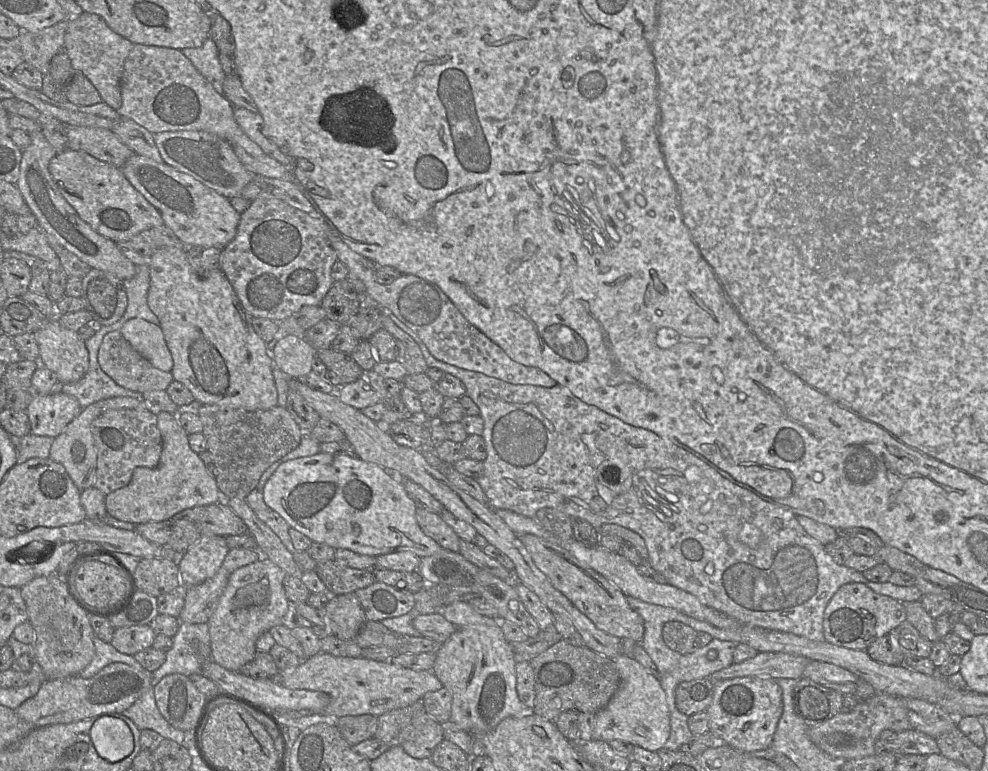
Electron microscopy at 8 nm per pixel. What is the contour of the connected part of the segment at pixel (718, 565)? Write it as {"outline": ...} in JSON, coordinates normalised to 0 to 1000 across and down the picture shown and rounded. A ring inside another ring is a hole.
{"outline":[[[392,405],[392,407],[402,424],[413,433],[424,447],[432,475],[434,477],[442,477],[449,484],[454,484],[466,492],[471,499],[472,512],[484,525],[486,532],[485,538],[490,545],[488,565],[492,575],[493,593],[489,598],[489,615],[486,620],[482,621],[482,624],[490,637],[494,647],[494,655],[497,659],[516,661],[536,672],[540,672],[544,663],[549,659],[559,659],[573,667],[578,673],[592,674],[602,685],[607,684],[610,680],[624,680],[636,685],[652,699],[656,712],[656,730],[662,739],[674,750],[676,757],[701,770],[713,785],[738,799],[751,811],[798,820],[813,825],[822,831],[835,831],[833,821],[835,789],[846,767],[854,757],[861,755],[872,756],[886,769],[900,773],[915,783],[931,780],[933,777],[934,770],[926,760],[908,760],[901,755],[885,756],[878,752],[871,742],[854,733],[848,733],[841,721],[835,716],[833,706],[820,695],[813,684],[811,684],[807,674],[807,669],[802,661],[771,649],[763,639],[745,629],[739,624],[741,619],[737,613],[714,594],[695,585],[655,556],[635,550],[627,542],[607,532],[603,527],[590,521],[572,501],[563,499],[559,503],[554,503],[544,499],[518,498],[501,489],[493,488],[487,482],[469,479],[444,468],[435,459],[432,450],[421,432],[402,414],[398,406]]]}

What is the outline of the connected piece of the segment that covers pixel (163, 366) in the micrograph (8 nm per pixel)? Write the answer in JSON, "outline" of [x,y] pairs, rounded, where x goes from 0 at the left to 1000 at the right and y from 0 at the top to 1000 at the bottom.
{"outline":[[[134,412],[123,423],[121,431],[156,476],[167,482],[174,481],[175,464],[162,423],[144,412]]]}

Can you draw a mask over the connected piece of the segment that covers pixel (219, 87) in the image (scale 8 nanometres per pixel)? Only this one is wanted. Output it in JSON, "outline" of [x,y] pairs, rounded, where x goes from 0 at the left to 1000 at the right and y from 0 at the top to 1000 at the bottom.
{"outline":[[[211,48],[202,61],[186,62],[183,66],[216,110],[218,117],[226,123],[226,106],[229,95],[224,86],[222,78],[223,66],[217,52]]]}

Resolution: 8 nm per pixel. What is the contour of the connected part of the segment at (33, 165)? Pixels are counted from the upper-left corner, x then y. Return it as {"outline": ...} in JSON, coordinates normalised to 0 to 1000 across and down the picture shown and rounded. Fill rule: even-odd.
{"outline":[[[41,167],[29,175],[31,185],[23,195],[20,227],[16,240],[36,281],[38,294],[54,306],[59,316],[76,329],[92,348],[110,353],[122,363],[134,361],[138,353],[138,344],[123,329],[114,311],[100,304],[84,287],[61,250],[50,223],[50,210],[58,197],[47,182]]]}

